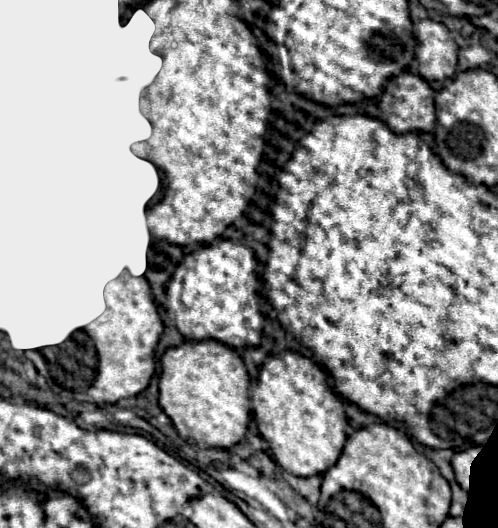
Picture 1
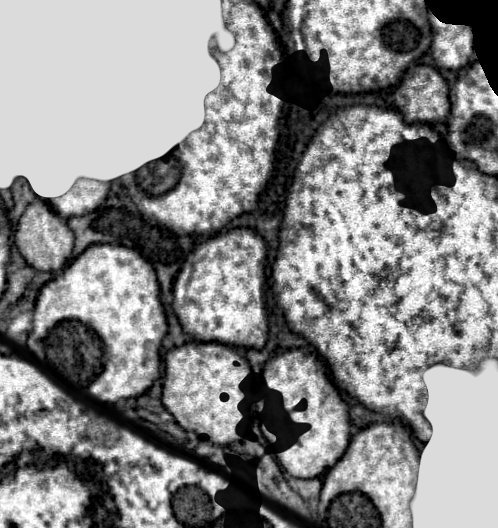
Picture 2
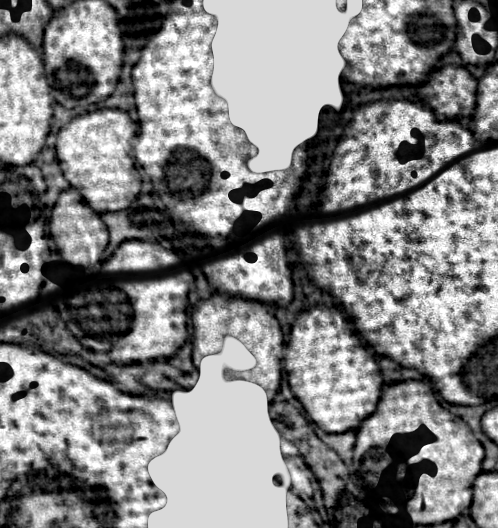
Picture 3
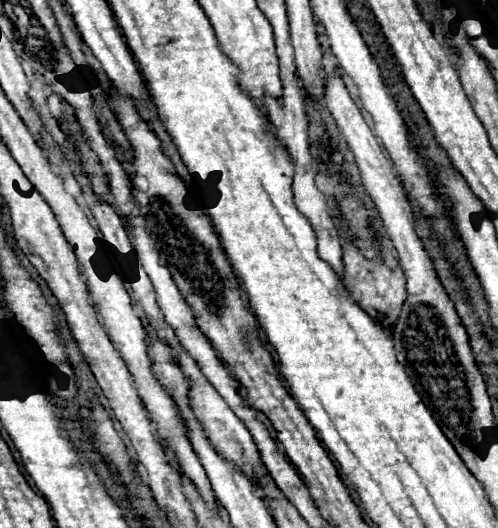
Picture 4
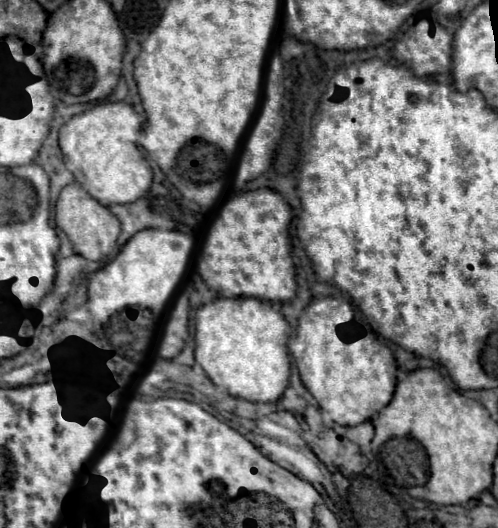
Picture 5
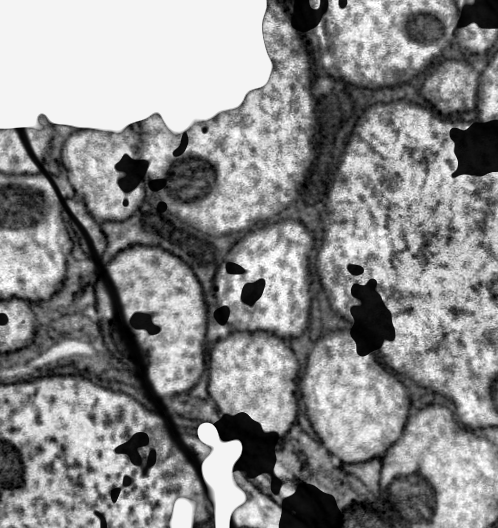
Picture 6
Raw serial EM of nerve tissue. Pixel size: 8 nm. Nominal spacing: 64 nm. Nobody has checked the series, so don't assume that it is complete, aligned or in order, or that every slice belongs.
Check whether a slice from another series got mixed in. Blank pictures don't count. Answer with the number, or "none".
4

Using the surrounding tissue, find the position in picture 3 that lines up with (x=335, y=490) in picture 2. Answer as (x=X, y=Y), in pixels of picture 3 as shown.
(x=366, y=443)

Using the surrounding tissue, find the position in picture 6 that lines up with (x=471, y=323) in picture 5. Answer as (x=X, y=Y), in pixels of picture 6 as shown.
(x=482, y=360)

